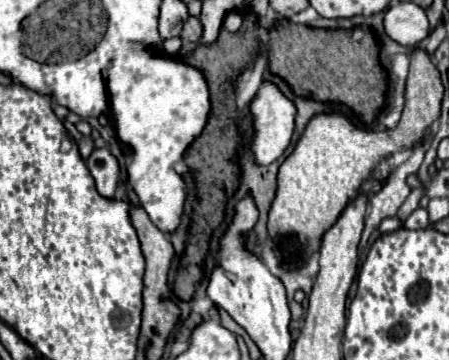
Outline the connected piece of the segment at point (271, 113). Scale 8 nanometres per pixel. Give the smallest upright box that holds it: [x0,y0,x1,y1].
[249,81,297,165]

